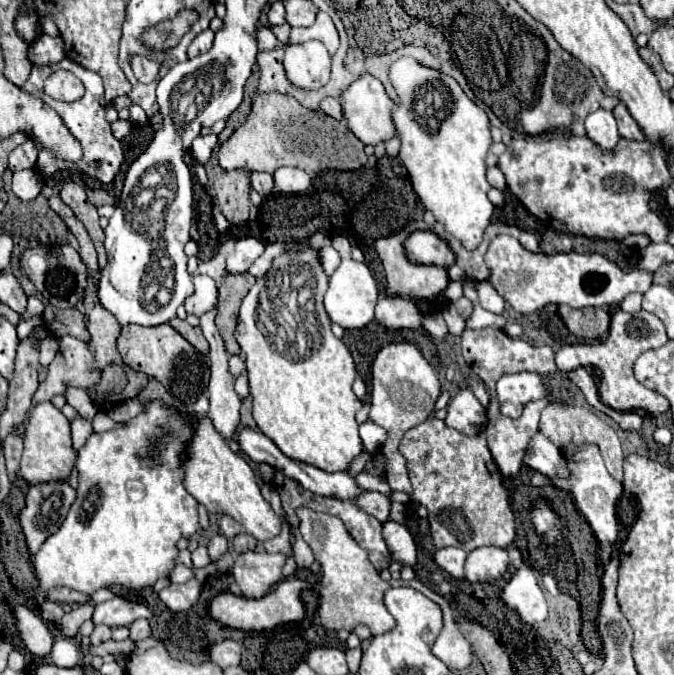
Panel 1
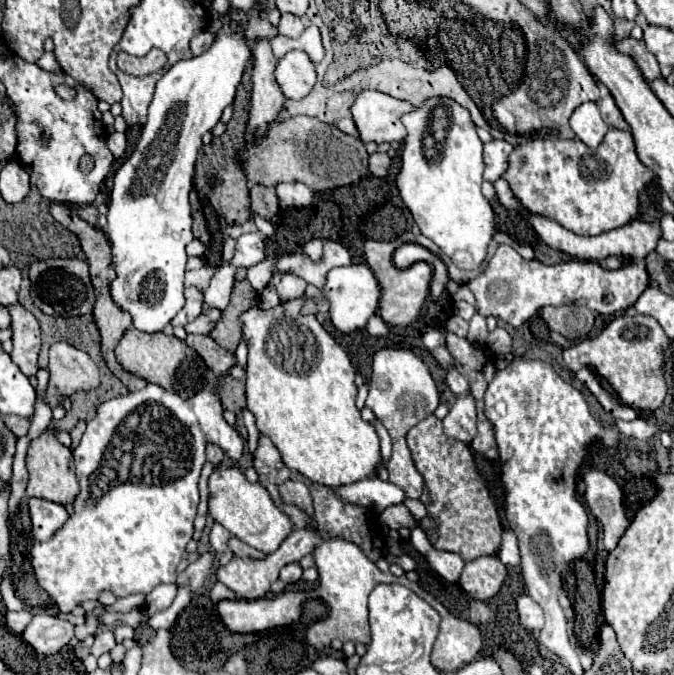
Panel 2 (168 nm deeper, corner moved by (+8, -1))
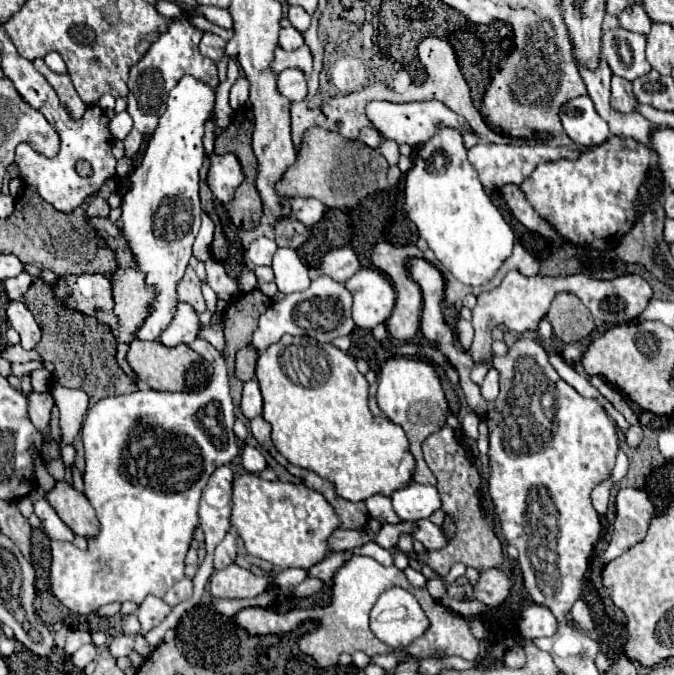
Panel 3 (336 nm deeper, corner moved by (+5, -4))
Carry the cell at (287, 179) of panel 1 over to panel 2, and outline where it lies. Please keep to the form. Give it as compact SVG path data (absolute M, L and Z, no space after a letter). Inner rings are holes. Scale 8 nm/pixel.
M300 182L278 184L276 194L282 208L308 208L312 206L312 200L314 200L314 192Z

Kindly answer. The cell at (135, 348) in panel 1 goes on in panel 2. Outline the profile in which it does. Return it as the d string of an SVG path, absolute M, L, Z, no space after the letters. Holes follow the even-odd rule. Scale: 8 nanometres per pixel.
M136 328L128 330L118 348L116 348L116 358L122 364L124 370L144 378L146 382L158 384L166 390L174 390L182 398L190 398L196 392L200 392L208 384L208 366L202 362L202 358L192 350L186 342L178 340L170 332L158 332L158 334L146 334Z

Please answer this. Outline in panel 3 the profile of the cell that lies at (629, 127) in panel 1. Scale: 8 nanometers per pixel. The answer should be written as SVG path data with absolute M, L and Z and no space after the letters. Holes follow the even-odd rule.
M613 75L613 79L611 79L611 107L619 113L635 113L637 105L639 103L633 95L631 83Z

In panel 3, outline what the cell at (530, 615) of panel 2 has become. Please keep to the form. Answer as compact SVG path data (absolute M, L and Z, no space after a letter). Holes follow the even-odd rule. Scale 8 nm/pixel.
M531 603L523 613L521 613L521 621L519 621L519 631L523 633L523 637L529 639L537 639L537 637L545 637L545 635L553 635L557 629L557 621L553 617L553 613L537 603Z

